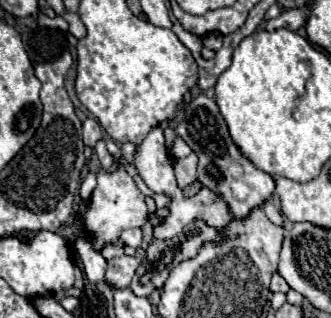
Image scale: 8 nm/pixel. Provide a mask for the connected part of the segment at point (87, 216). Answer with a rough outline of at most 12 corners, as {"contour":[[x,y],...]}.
{"contour":[[116,170],[98,172],[84,232],[94,250],[124,246],[122,232],[148,222],[146,196],[126,172]]}

